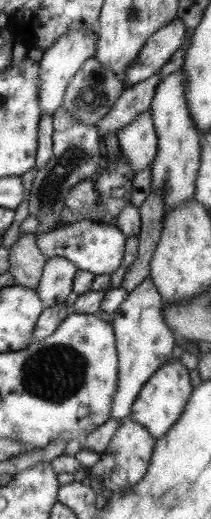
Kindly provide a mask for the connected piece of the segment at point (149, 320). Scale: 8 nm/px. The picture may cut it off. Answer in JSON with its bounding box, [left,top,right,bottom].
[111,276,176,419]

